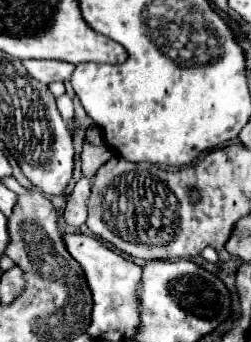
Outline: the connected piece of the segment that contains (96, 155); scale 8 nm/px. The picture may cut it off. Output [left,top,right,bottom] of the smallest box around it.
[81,144,117,180]

